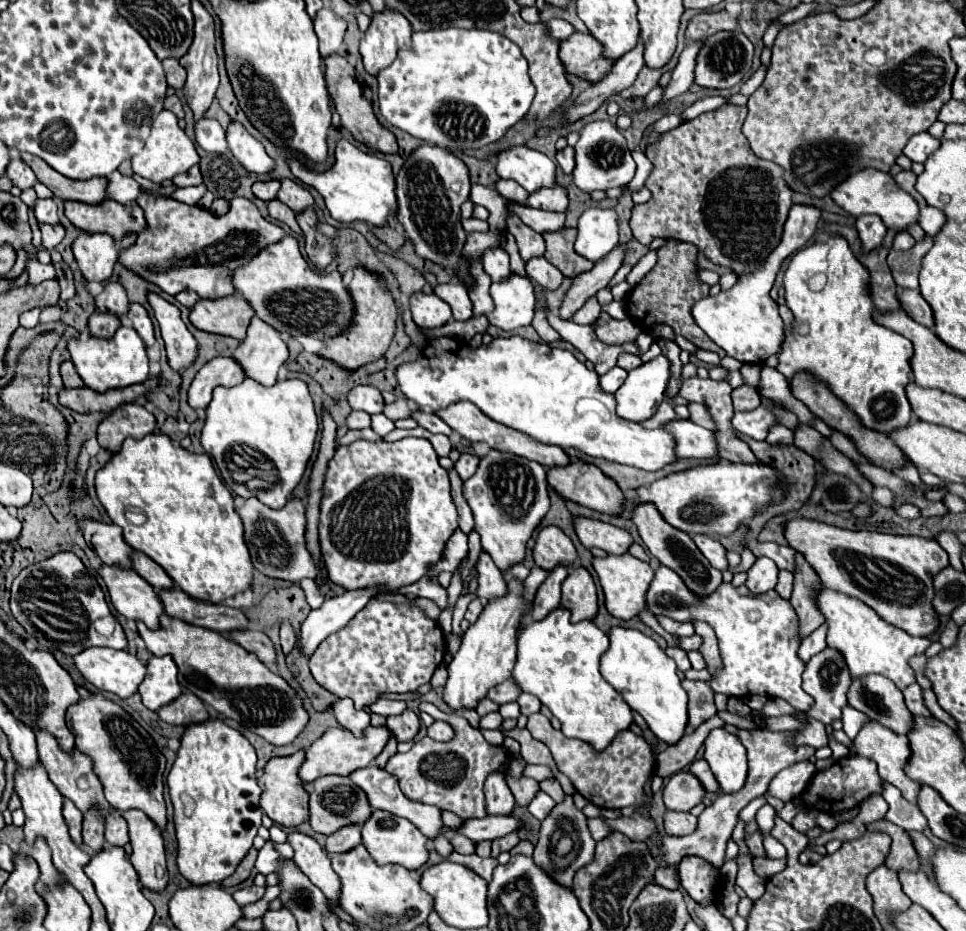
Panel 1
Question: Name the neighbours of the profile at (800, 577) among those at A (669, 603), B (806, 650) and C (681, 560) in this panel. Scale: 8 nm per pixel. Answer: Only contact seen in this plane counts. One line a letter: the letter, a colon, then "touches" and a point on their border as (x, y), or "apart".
A: touches (797, 616)
B: touches (813, 631)
C: apart

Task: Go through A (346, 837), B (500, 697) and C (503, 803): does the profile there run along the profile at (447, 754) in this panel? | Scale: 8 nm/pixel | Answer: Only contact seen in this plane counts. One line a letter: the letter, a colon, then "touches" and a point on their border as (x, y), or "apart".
A: apart
B: apart
C: touches (483, 785)

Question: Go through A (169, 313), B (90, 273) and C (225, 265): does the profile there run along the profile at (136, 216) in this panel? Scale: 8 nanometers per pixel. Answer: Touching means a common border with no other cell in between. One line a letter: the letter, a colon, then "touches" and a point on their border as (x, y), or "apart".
A: apart
B: touches (100, 232)
C: touches (144, 217)

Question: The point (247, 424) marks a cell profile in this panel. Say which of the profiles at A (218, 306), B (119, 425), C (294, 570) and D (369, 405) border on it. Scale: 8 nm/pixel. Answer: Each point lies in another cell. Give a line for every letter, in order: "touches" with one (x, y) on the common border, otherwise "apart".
A: apart
B: apart
C: touches (266, 504)
D: apart

